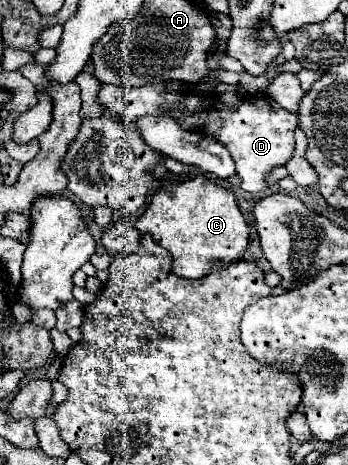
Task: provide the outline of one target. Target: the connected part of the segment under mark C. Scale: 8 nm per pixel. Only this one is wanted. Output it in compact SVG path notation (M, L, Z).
M195 176L155 192L135 228L141 236L149 234L157 244L167 248L173 256L175 272L185 278L201 278L217 266L241 260L249 242L249 230L235 196L205 176Z

